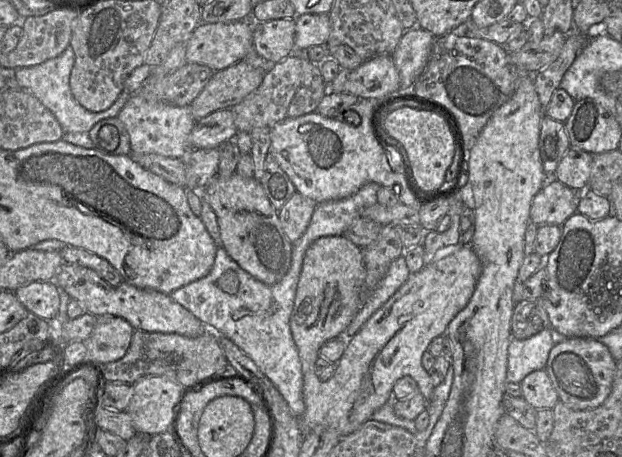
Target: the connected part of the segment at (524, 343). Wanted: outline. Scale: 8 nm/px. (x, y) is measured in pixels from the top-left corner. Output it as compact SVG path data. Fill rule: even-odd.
M545 328L530 338L512 338L508 347L507 382L521 383L530 373L546 368L551 349L566 336Z

